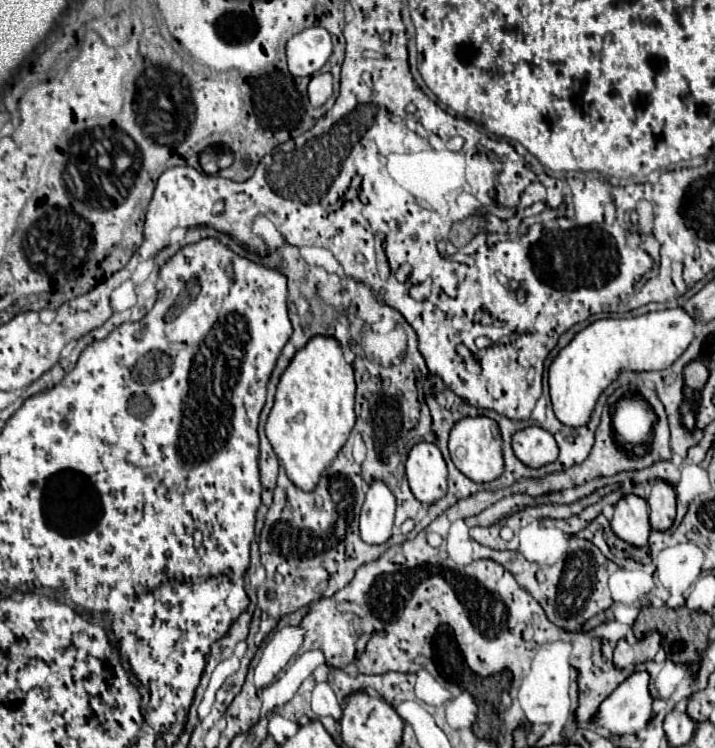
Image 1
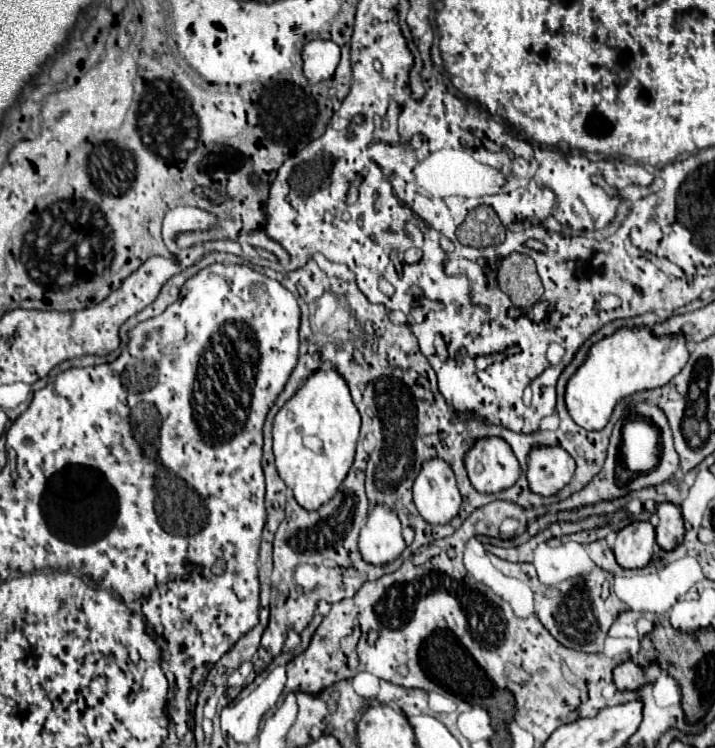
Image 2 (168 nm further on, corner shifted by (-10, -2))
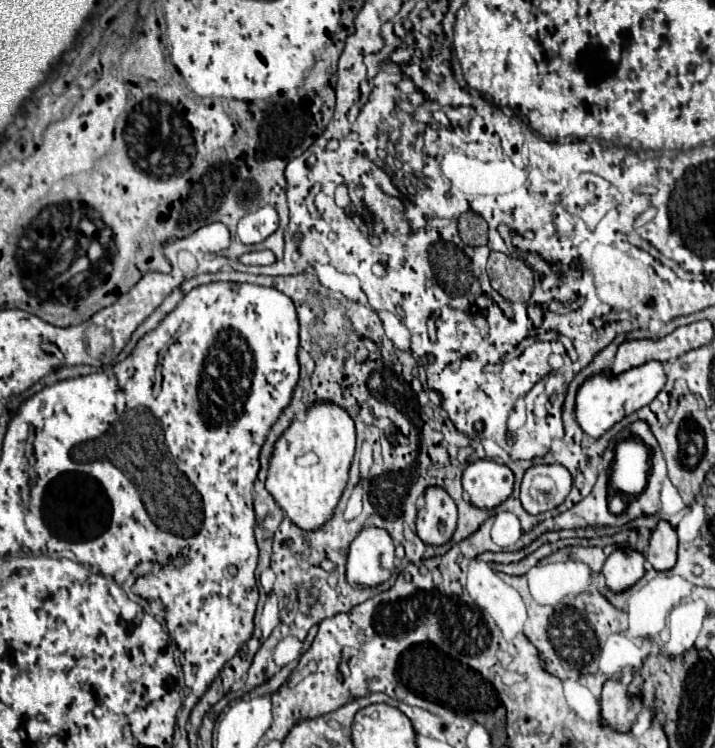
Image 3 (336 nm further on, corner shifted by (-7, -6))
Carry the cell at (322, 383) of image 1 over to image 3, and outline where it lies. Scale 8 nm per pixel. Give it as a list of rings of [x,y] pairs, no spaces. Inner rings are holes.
[[[322,401],[296,417],[280,435],[268,465],[266,489],[272,493],[284,513],[304,531],[314,531],[330,519],[346,483],[348,469],[354,457],[356,431],[354,421],[346,409],[336,403]]]

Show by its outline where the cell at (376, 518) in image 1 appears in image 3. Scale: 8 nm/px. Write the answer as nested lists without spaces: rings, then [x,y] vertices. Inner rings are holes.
[[[366,527],[350,545],[346,579],[350,583],[378,585],[394,571],[394,543],[386,529]]]

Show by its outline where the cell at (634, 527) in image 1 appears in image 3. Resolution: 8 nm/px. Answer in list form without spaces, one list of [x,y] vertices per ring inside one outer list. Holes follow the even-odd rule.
[[[618,549],[606,559],[602,573],[612,591],[624,591],[644,575],[644,553],[634,549]]]

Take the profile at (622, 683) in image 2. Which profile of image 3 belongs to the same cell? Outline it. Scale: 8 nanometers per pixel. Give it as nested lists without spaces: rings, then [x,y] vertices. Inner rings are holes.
[[[608,679],[602,689],[602,719],[618,731],[628,731],[642,709],[642,699],[638,695],[630,697],[622,681]]]

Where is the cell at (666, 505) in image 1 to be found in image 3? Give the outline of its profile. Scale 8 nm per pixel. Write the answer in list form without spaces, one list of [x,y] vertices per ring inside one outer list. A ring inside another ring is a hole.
[[[658,521],[656,529],[652,531],[646,559],[654,565],[656,571],[666,571],[676,565],[676,549],[678,549],[676,529],[668,521]]]

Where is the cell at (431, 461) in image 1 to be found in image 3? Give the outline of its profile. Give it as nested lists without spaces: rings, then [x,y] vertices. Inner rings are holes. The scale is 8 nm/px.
[[[428,487],[424,491],[424,507],[418,509],[416,533],[424,543],[442,545],[450,541],[456,529],[456,503],[442,487]]]

